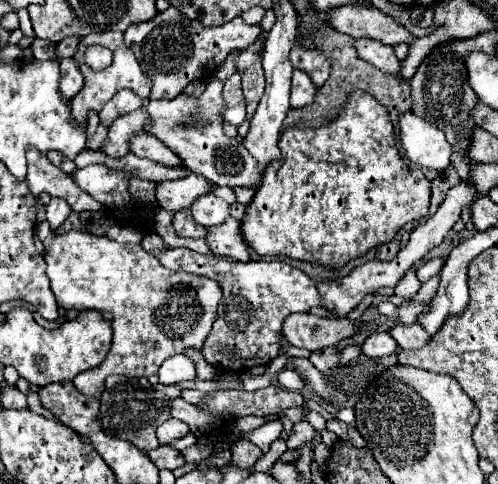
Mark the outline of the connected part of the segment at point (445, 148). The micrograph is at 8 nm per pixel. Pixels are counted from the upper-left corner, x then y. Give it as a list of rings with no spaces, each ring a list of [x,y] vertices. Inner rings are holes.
[[[406,112],[400,118],[400,142],[410,162],[420,168],[432,168],[440,172],[450,166],[452,148],[444,134],[412,112]]]

